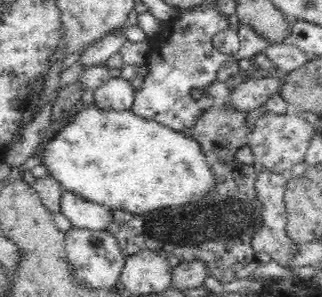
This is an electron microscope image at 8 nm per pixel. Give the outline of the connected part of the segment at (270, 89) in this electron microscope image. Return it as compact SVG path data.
M286 75L280 77L254 78L243 81L236 89L231 91L230 101L233 109L250 112L265 104L280 94L286 84Z

